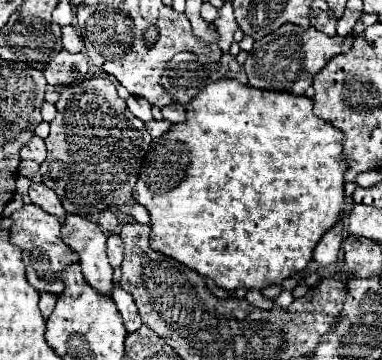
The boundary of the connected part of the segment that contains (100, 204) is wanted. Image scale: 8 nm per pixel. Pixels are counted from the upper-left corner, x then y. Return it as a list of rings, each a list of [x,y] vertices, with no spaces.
[[[105,77],[83,79],[63,87],[55,107],[57,117],[51,121],[51,133],[45,139],[47,159],[41,163],[43,183],[57,193],[67,213],[87,217],[109,207],[143,223],[147,211],[133,201],[131,189],[151,143],[145,123],[127,109],[113,81]]]

